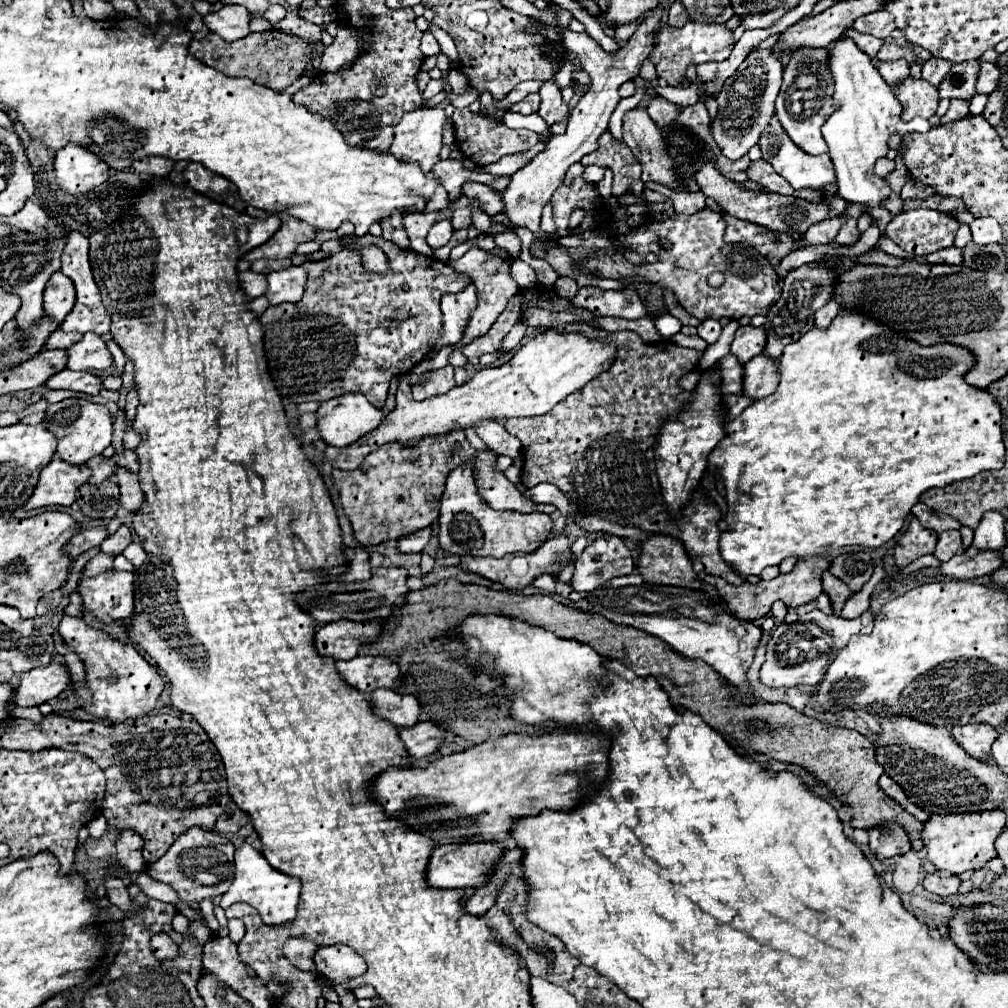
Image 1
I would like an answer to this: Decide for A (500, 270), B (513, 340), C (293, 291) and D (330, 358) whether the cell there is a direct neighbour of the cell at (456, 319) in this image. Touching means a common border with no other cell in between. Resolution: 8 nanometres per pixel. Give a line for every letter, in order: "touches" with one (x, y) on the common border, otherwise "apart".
A: touches (469, 313)
B: apart
C: apart
D: touches (441, 309)

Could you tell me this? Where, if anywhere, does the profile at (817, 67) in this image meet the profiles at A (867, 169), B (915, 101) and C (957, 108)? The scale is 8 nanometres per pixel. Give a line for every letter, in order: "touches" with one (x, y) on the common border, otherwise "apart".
A: touches (832, 99)
B: apart
C: apart

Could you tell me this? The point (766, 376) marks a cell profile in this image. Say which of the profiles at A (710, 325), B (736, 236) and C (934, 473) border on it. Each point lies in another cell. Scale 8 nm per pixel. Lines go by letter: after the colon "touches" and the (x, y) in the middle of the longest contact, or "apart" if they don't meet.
A: apart
B: apart
C: touches (776, 386)

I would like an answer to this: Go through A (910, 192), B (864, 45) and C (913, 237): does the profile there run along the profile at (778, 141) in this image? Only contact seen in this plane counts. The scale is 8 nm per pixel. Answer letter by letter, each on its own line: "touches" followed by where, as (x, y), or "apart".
A: apart
B: apart
C: apart

